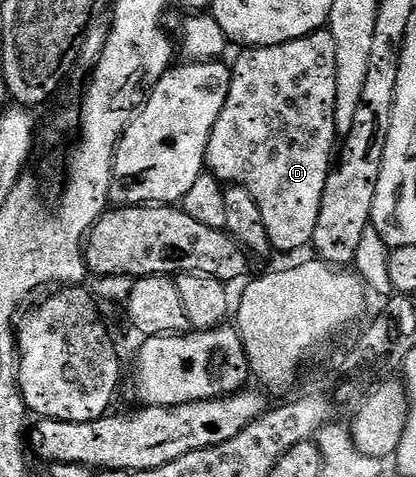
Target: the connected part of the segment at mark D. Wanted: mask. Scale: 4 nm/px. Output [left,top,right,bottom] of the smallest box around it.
[206,30,337,252]

